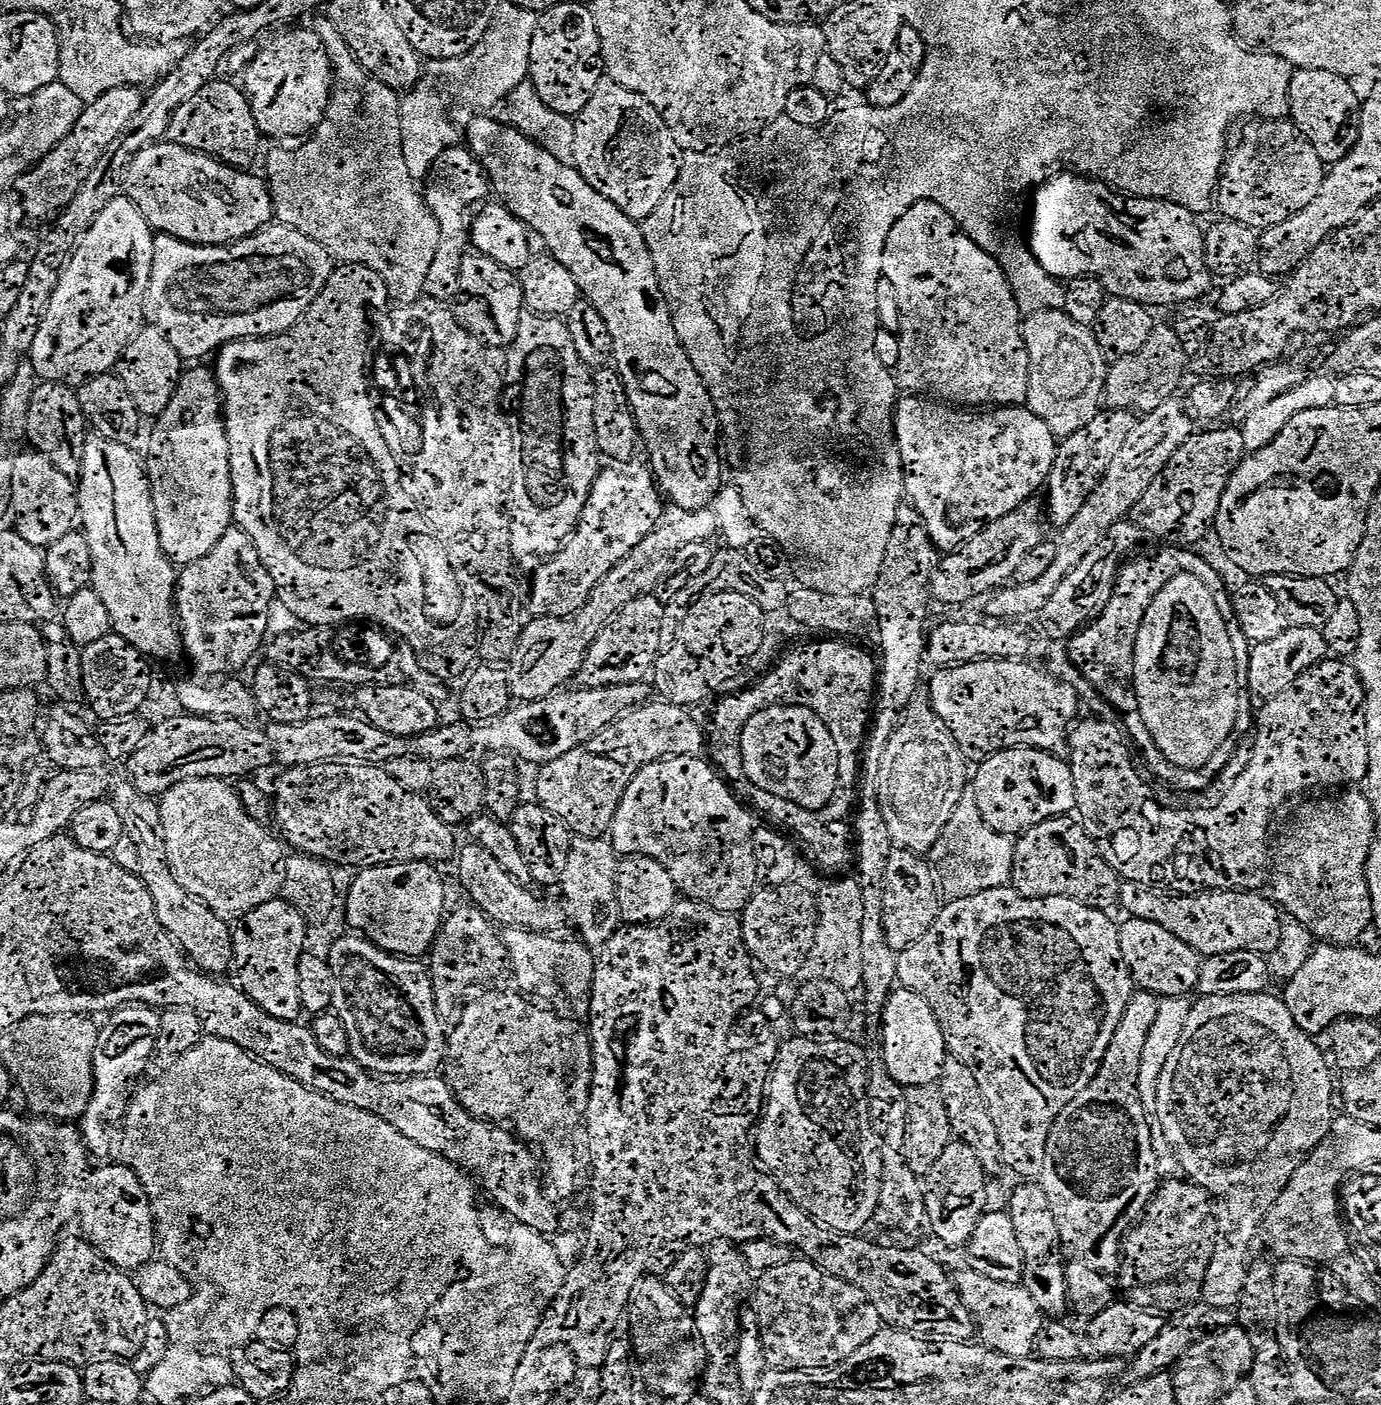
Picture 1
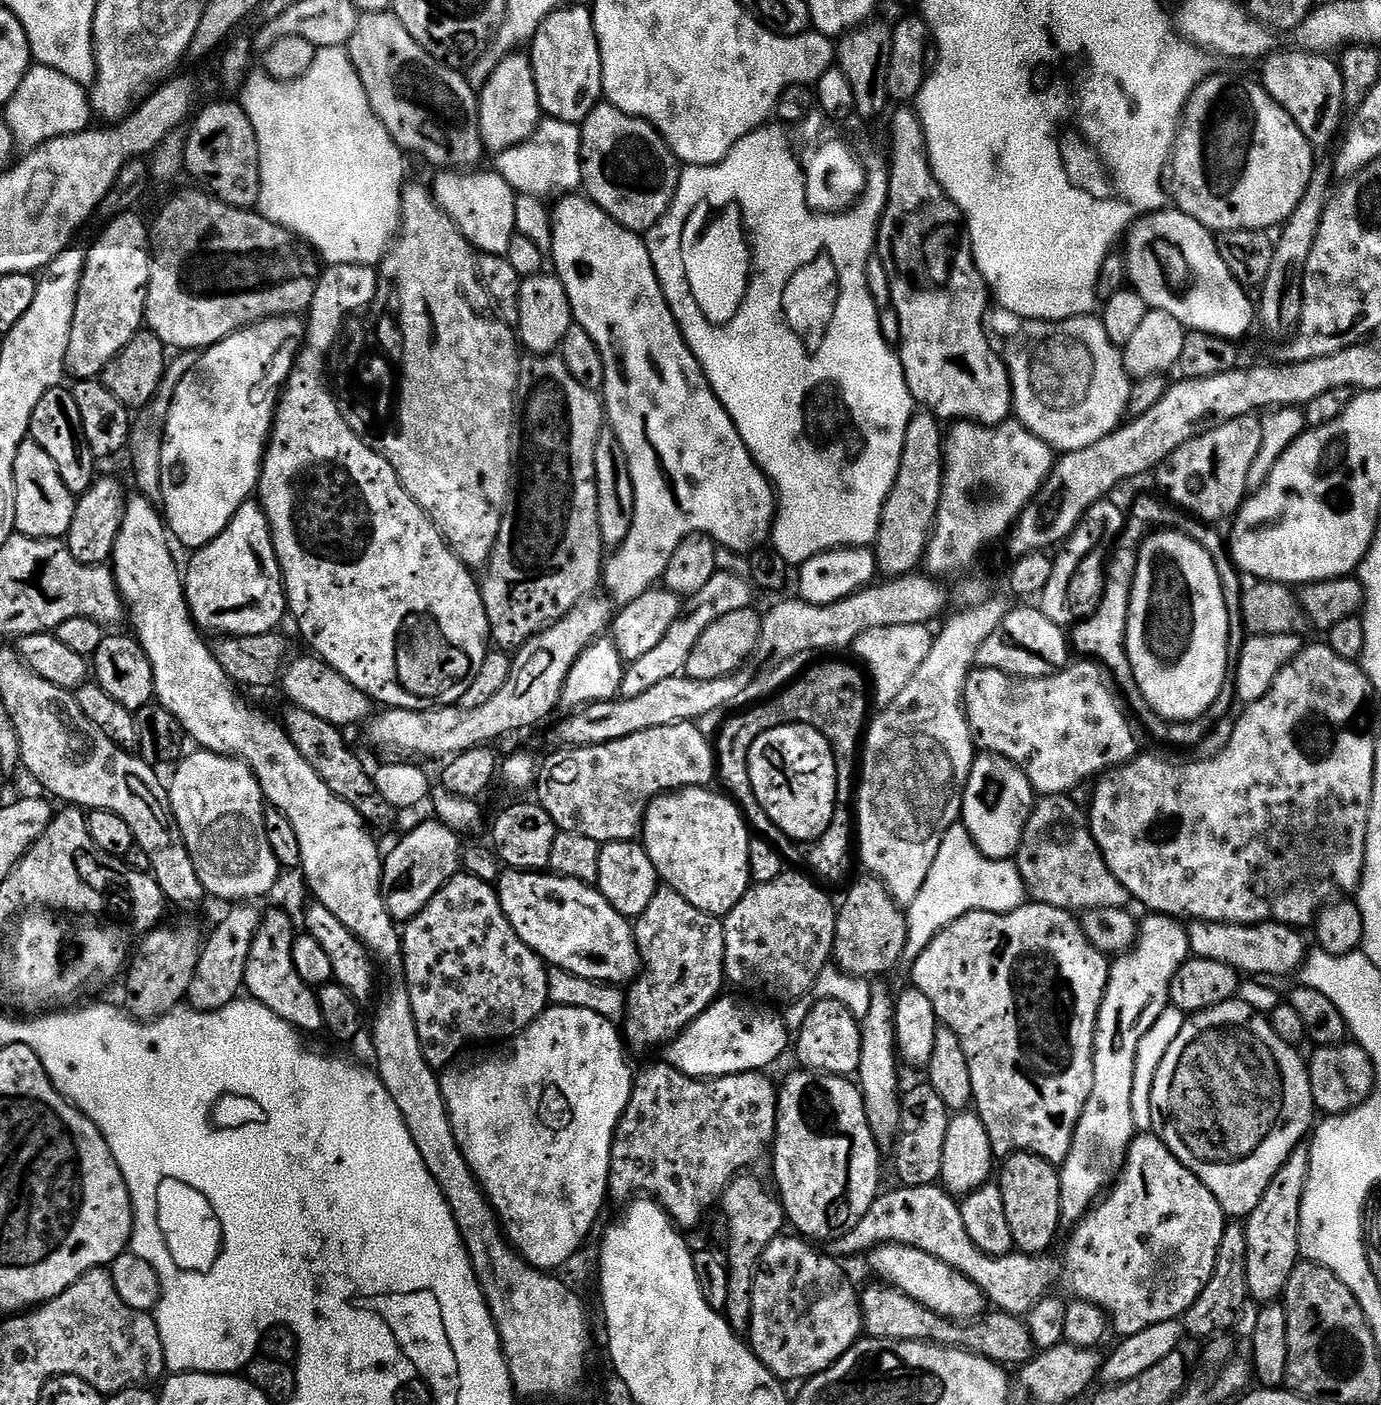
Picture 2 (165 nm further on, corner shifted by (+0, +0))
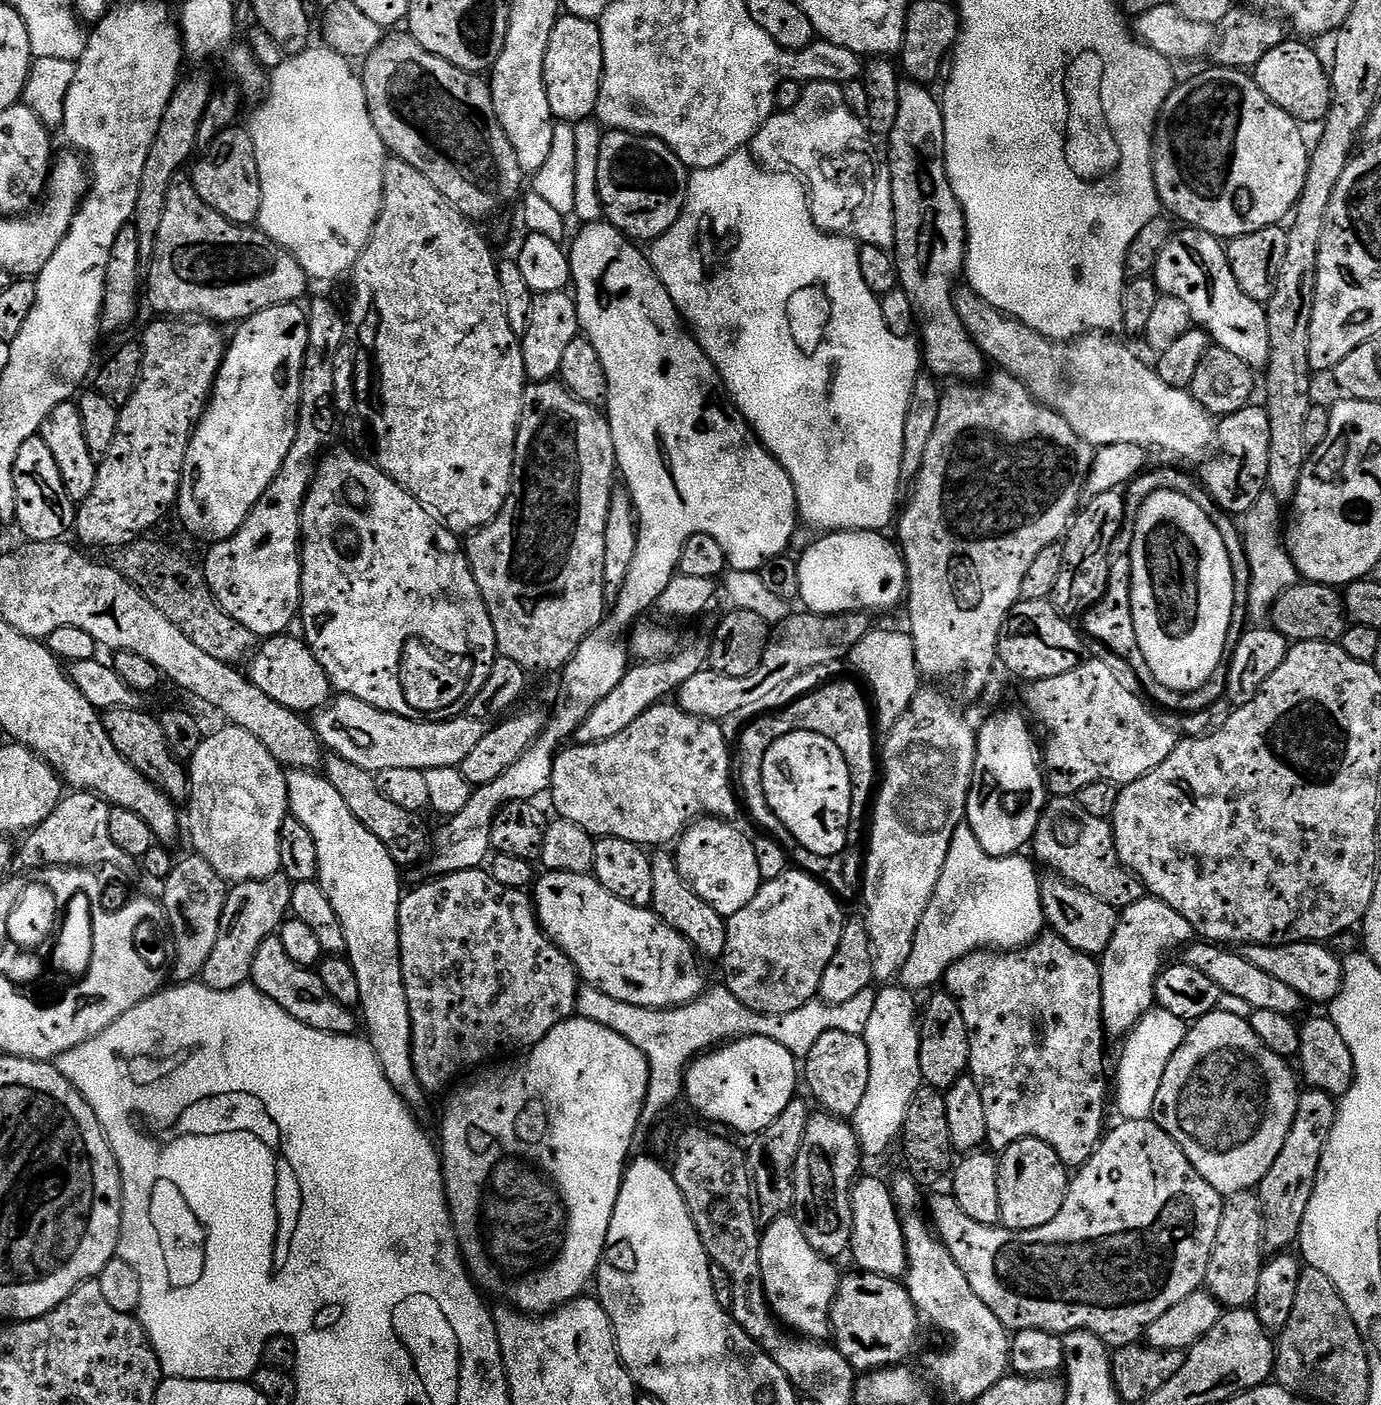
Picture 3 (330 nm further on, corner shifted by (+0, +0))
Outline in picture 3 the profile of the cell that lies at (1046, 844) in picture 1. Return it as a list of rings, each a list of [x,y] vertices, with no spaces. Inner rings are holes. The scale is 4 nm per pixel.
[[[1052,798],[1047,801],[1044,813],[1032,835],[1031,851],[1036,851],[1035,859],[1049,868],[1049,873],[1075,888],[1094,894],[1111,908],[1123,910],[1139,900],[1145,899],[1144,884],[1136,879],[1120,861],[1114,842],[1111,823],[1092,812],[1087,812],[1076,798]]]

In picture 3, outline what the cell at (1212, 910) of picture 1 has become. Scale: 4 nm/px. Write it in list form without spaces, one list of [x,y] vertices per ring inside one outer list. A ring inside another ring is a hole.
[[[1320,942],[1303,944],[1249,944],[1242,954],[1246,962],[1258,966],[1265,974],[1278,978],[1278,982],[1286,982],[1290,990],[1294,990],[1305,1001],[1325,1000],[1331,1002],[1340,993],[1340,983],[1344,981],[1344,965],[1341,957],[1331,952],[1331,947]]]

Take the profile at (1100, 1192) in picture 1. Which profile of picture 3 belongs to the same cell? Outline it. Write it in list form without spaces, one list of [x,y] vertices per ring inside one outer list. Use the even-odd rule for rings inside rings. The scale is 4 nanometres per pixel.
[[[1145,898],[1119,913],[1114,938],[1110,938],[1110,946],[1106,946],[1098,960],[1102,978],[1104,1030],[1109,1037],[1127,1037],[1144,1015],[1153,1011],[1156,979],[1169,959],[1168,952],[1175,948],[1183,949],[1193,940],[1194,933],[1188,919],[1161,900]]]

